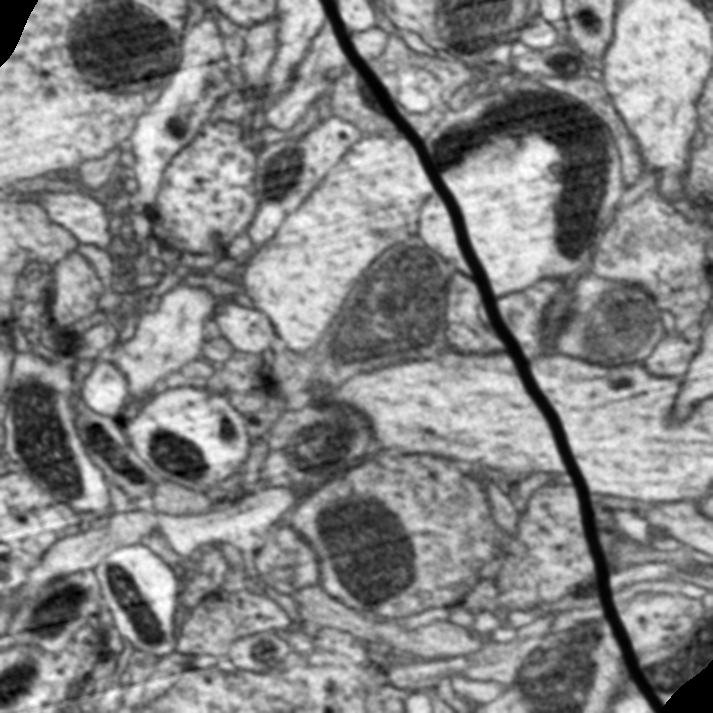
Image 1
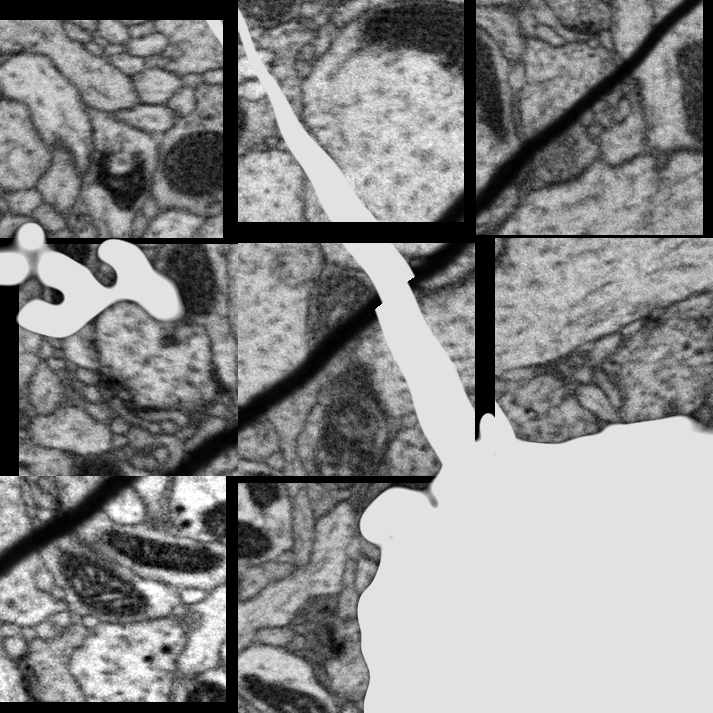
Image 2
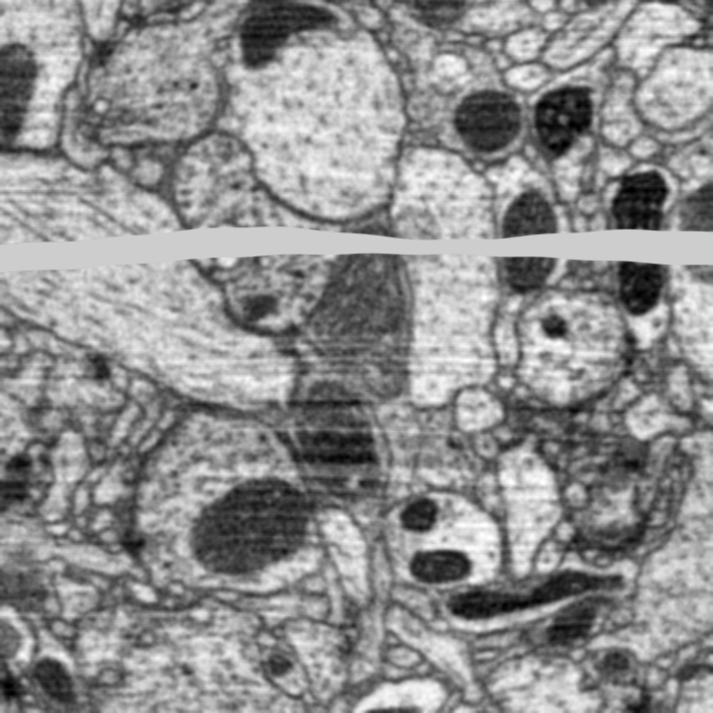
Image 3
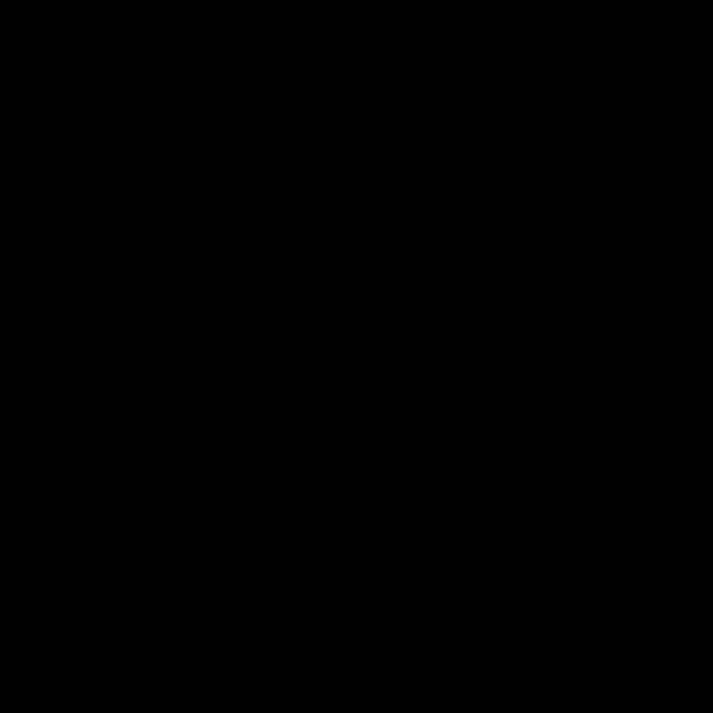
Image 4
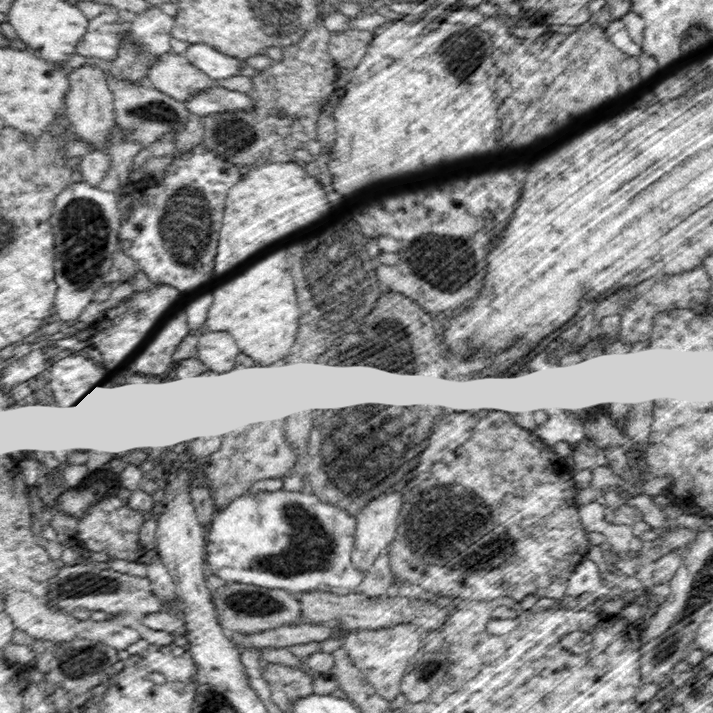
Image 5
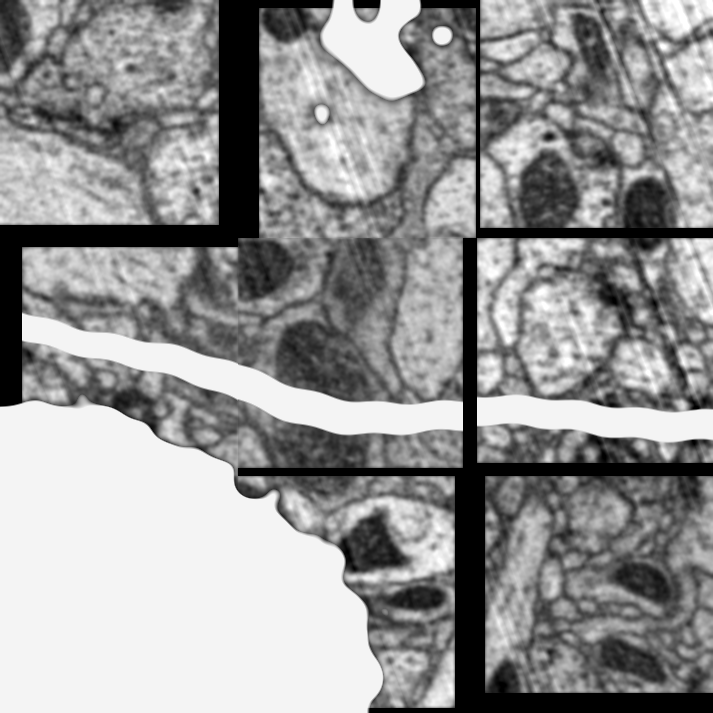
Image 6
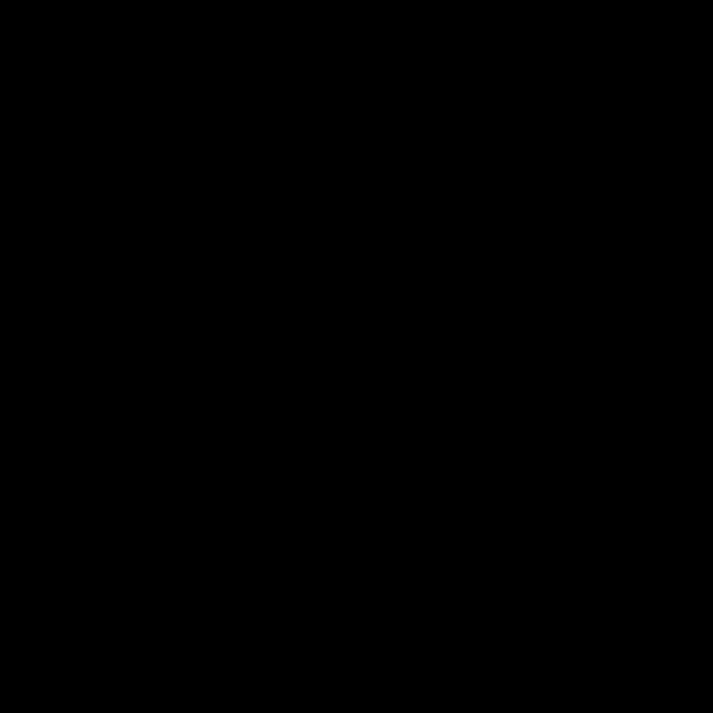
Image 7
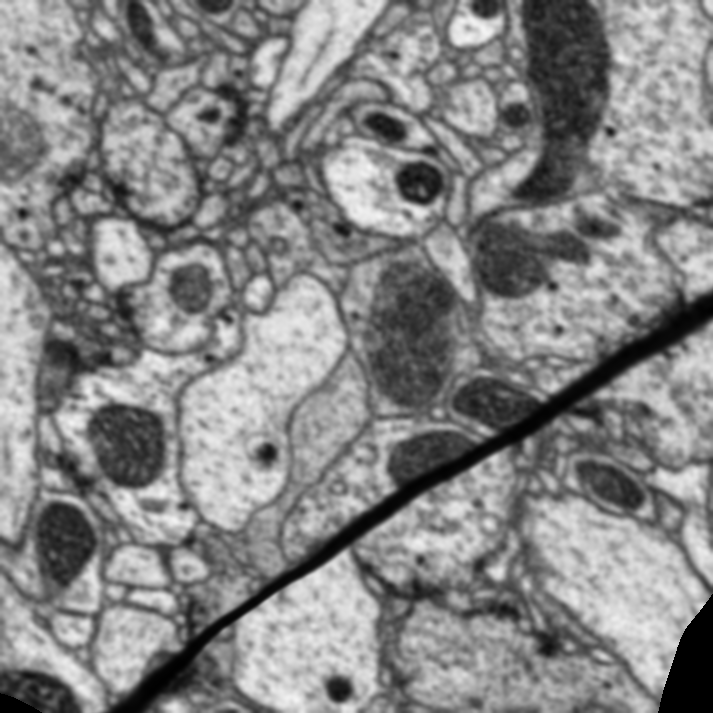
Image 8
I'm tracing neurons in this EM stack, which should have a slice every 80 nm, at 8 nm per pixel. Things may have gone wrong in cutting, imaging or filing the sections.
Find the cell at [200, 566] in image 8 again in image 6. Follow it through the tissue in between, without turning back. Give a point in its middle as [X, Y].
[488, 86]

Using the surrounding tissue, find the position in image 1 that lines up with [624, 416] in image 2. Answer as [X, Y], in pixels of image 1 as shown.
[524, 552]

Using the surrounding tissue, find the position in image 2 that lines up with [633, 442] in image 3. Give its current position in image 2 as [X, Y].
[104, 457]

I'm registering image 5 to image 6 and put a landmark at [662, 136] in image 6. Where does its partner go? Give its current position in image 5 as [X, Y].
[65, 158]

